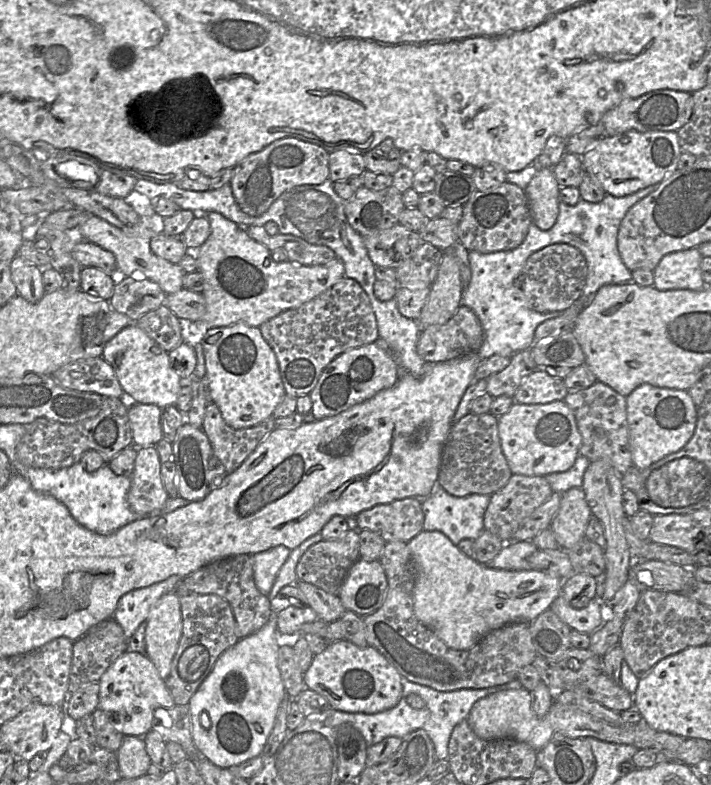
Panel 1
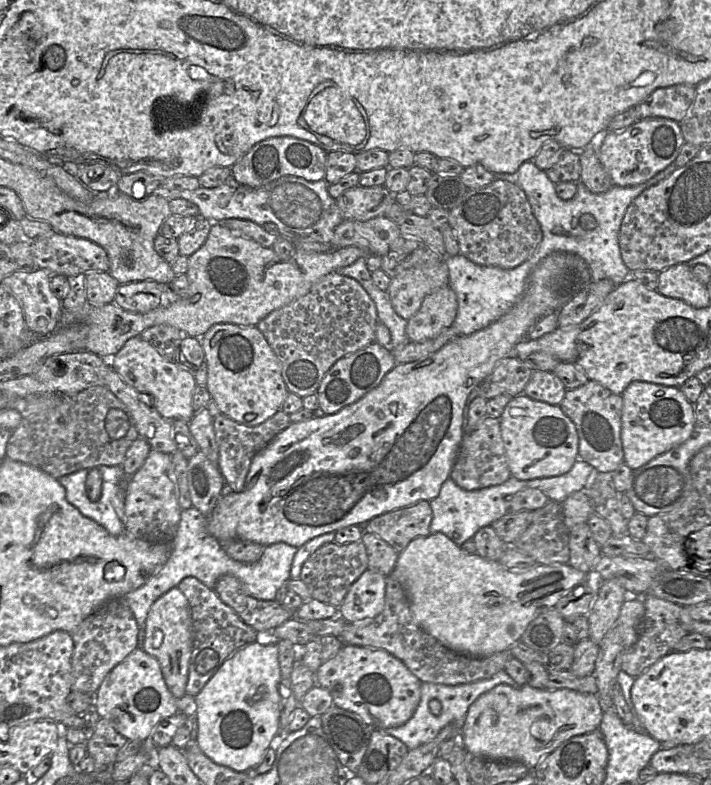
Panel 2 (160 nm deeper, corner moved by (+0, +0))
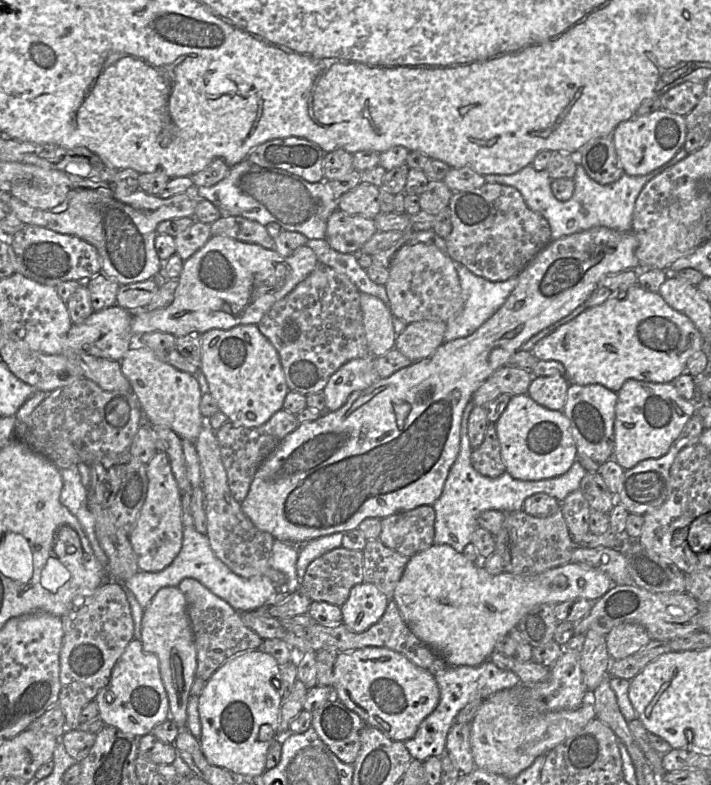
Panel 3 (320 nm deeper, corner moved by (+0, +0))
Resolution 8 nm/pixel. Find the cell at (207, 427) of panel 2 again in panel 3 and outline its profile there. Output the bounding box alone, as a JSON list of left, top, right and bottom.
[195,423,286,585]

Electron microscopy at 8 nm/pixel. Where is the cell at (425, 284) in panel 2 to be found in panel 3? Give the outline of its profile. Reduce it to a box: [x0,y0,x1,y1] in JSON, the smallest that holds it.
[384,244,464,324]

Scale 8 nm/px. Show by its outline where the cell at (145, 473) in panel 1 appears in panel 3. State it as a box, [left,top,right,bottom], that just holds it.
[129,451,183,572]

